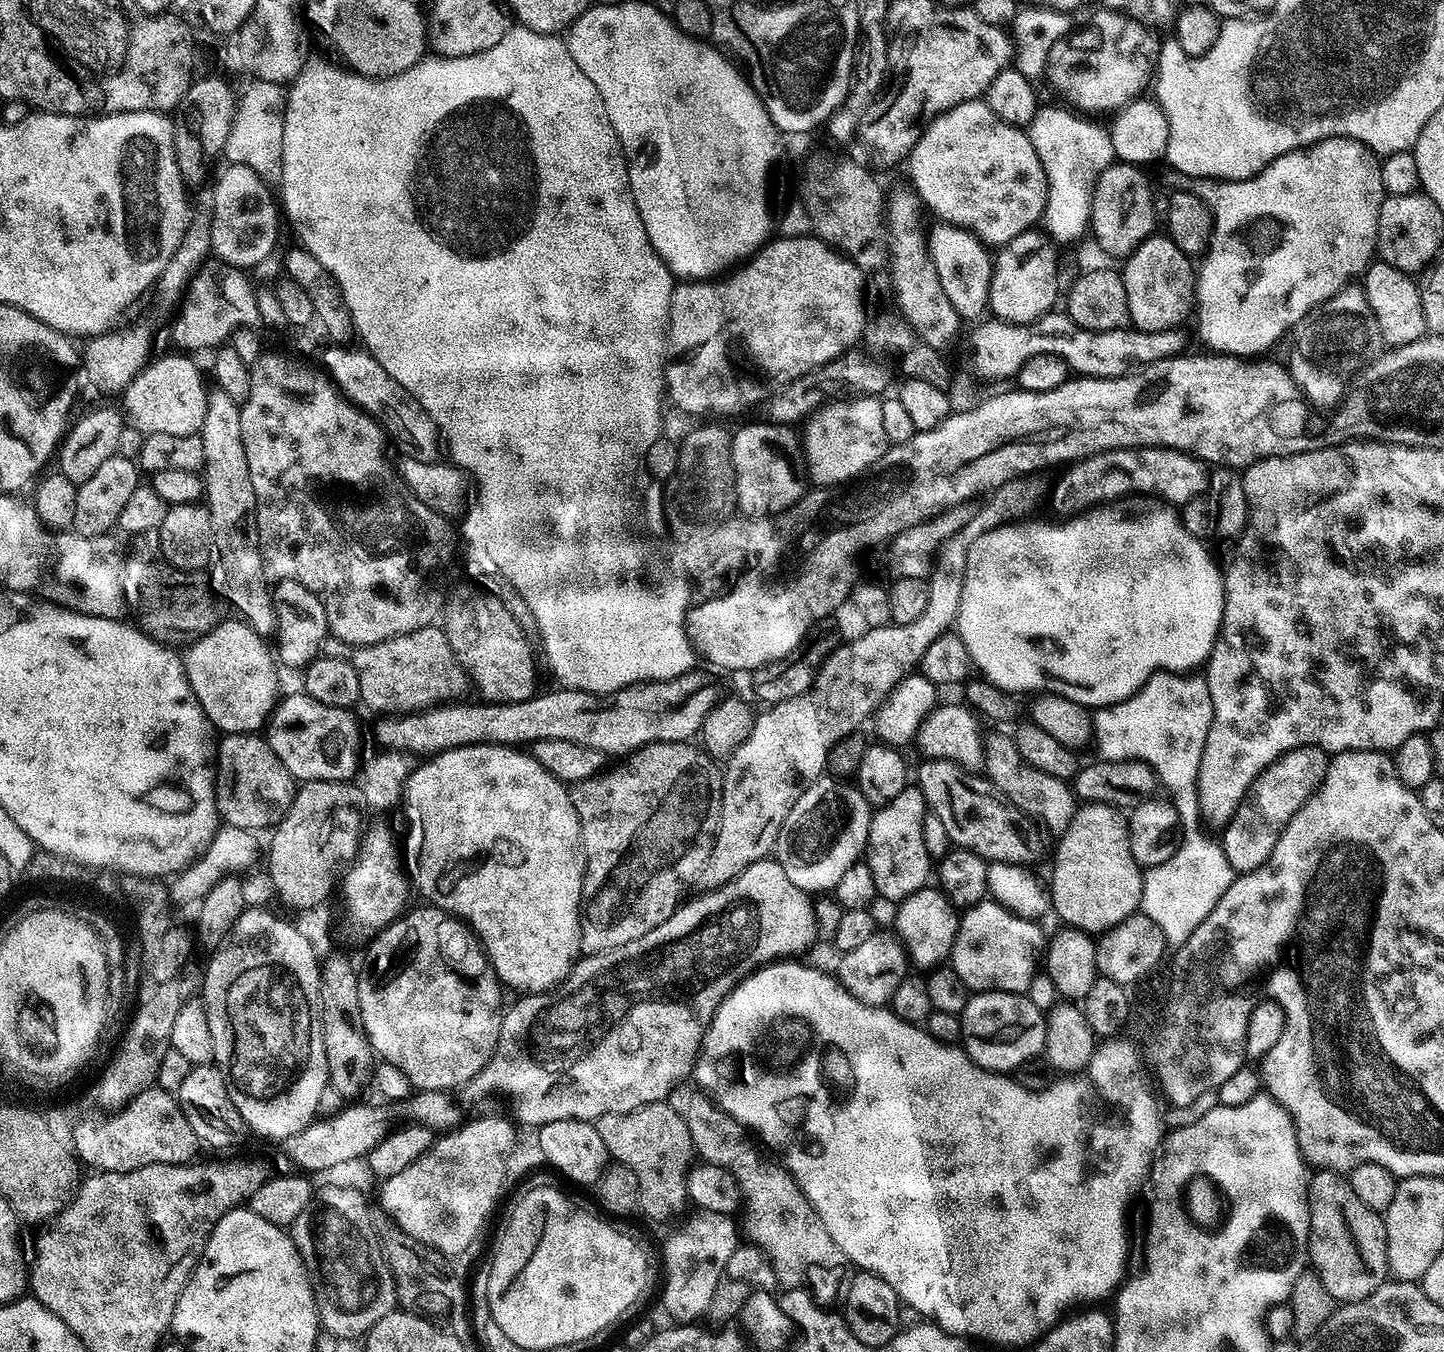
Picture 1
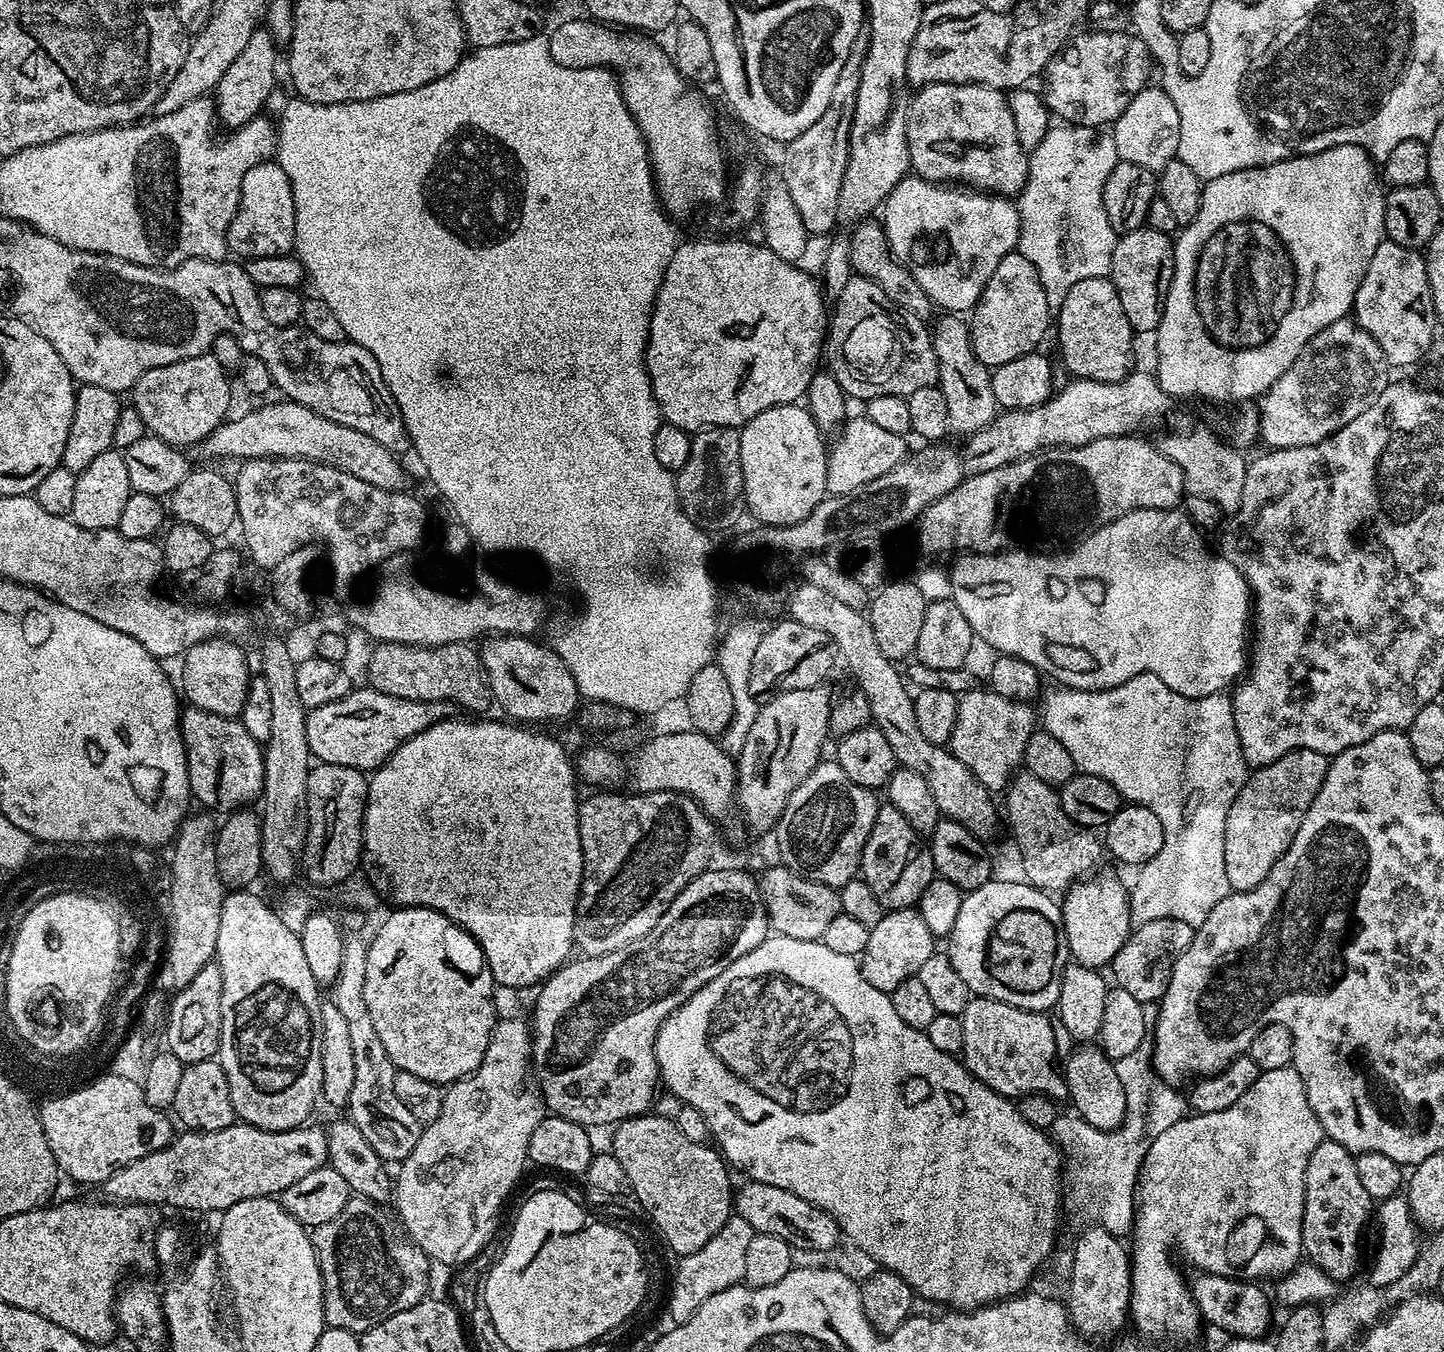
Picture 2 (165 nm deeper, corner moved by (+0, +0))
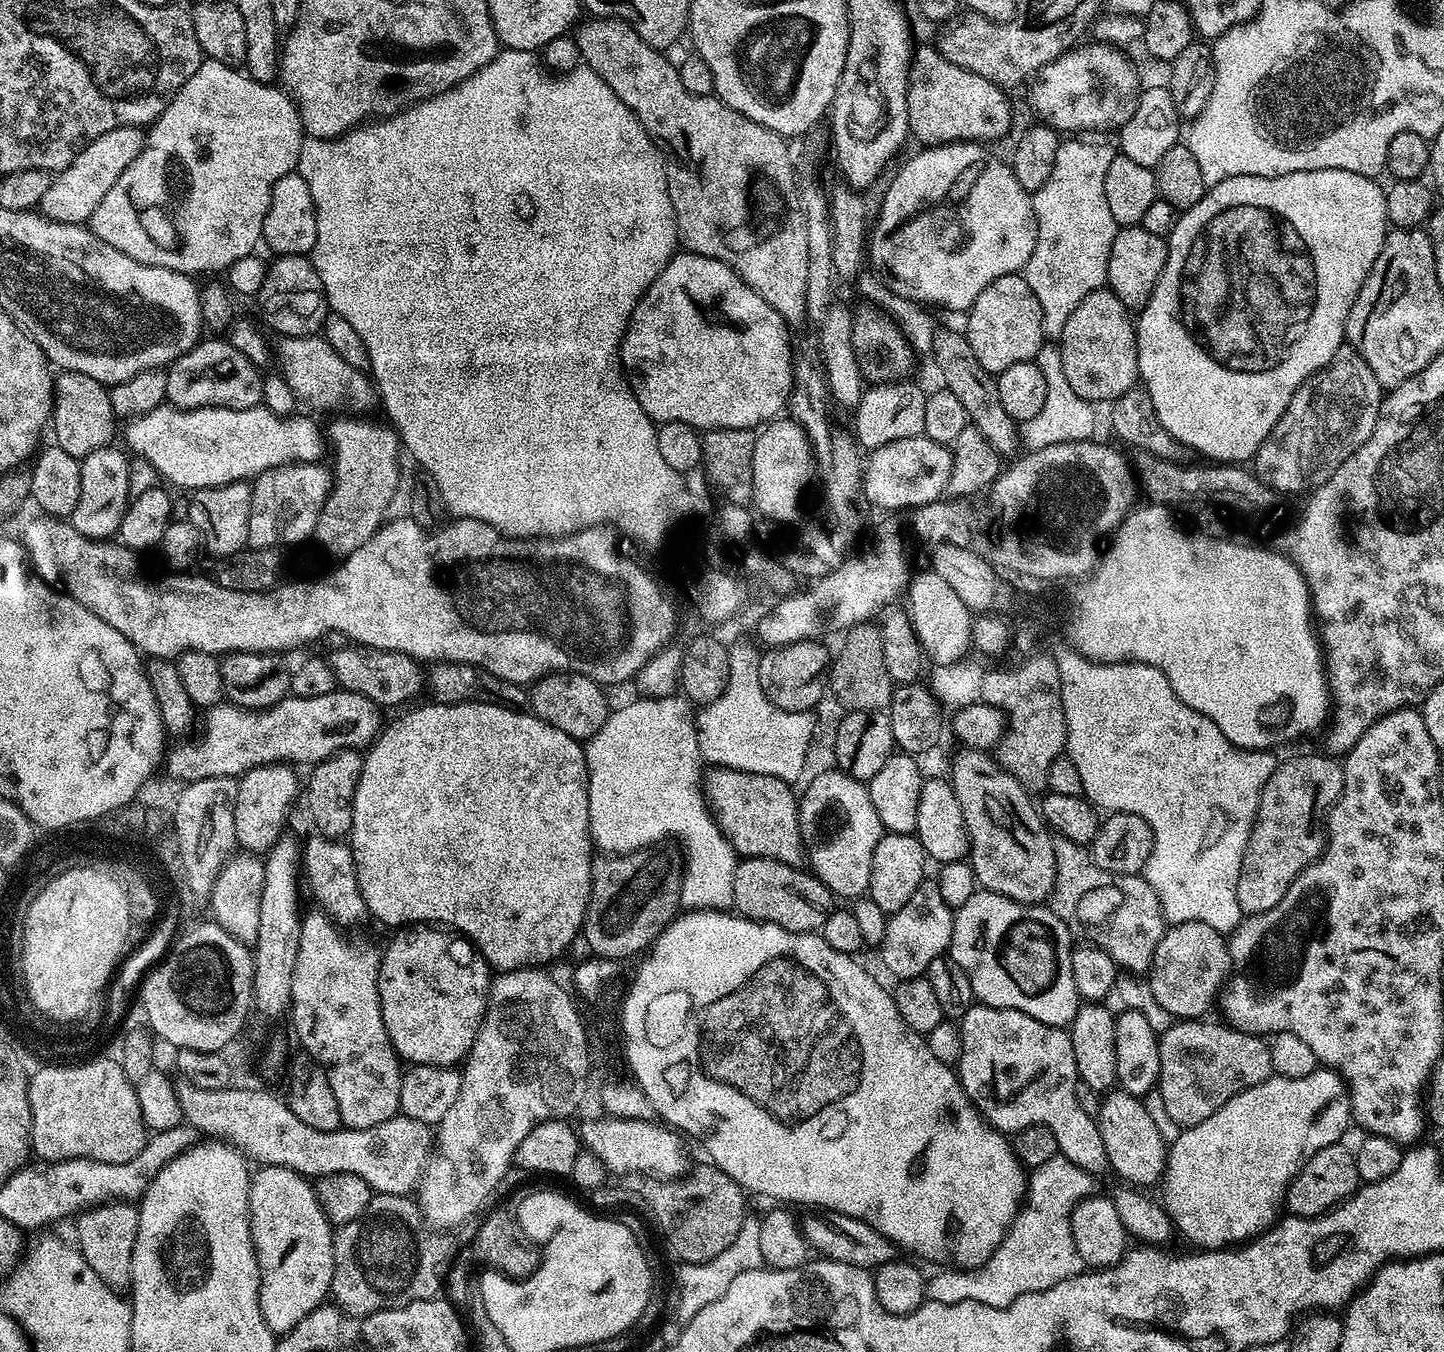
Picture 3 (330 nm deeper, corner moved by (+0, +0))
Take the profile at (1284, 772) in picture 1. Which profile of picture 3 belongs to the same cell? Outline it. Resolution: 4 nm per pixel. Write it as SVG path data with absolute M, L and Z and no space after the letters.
M1323 755L1292 756L1285 764L1284 761L1277 763L1274 774L1270 774L1260 795L1256 821L1252 823L1252 833L1242 858L1242 870L1238 874L1238 906L1241 913L1253 916L1278 906L1278 902L1282 902L1282 894L1290 890L1290 882L1294 882L1303 868L1315 862L1324 851L1328 812L1342 794L1344 766L1339 759Z

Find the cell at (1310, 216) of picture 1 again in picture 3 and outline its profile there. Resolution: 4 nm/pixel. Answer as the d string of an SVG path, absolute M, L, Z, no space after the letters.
M1302 170L1301 172L1291 172L1290 174L1282 174L1281 176L1235 176L1234 178L1226 178L1222 182L1211 185L1195 206L1185 208L1177 215L1174 230L1166 238L1168 261L1162 270L1162 278L1158 278L1158 286L1154 286L1154 294L1150 294L1150 302L1146 302L1146 306L1139 309L1135 325L1138 370L1140 371L1142 387L1147 392L1150 402L1153 403L1153 412L1157 416L1158 422L1185 449L1193 448L1198 455L1205 456L1208 459L1205 461L1208 462L1219 462L1221 464L1236 466L1241 462L1251 461L1255 457L1256 451L1263 446L1268 435L1274 430L1274 426L1282 418L1286 406L1290 406L1290 398L1296 393L1298 386L1302 386L1302 382L1306 382L1306 378L1310 378L1318 369L1326 367L1330 362L1330 358L1334 358L1336 351L1345 343L1346 333L1344 331L1344 324L1348 320L1350 310L1354 306L1354 298L1358 298L1358 290L1362 290L1362 286L1366 282L1366 278L1370 274L1370 270L1374 266L1374 262L1384 245L1384 240L1390 231L1388 211L1386 210L1388 197L1385 189L1383 187L1380 189L1376 183L1377 181L1373 177L1354 174L1350 170Z

